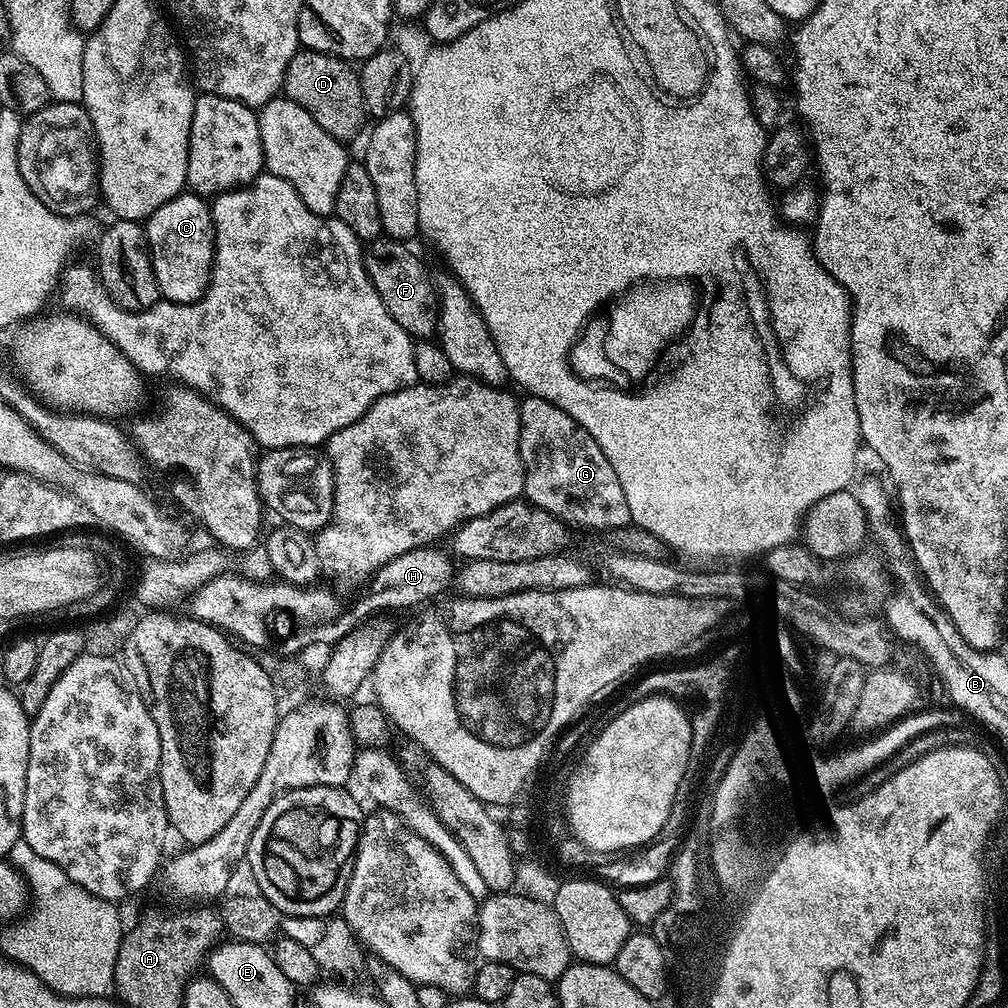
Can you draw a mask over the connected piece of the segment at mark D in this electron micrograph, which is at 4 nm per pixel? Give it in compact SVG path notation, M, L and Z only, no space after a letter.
M297 50L294 58L290 58L290 66L286 66L282 92L287 99L308 111L310 118L338 141L349 142L360 131L365 131L366 113L360 77L357 69L339 56L332 56L329 52Z

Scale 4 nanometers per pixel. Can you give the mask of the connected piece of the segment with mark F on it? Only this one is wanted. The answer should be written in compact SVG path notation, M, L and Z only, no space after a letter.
M381 238L371 241L363 249L364 269L374 290L378 290L378 298L382 298L382 306L390 310L390 318L417 341L432 340L440 322L438 288L435 283L432 285L423 262L408 247L403 240Z

